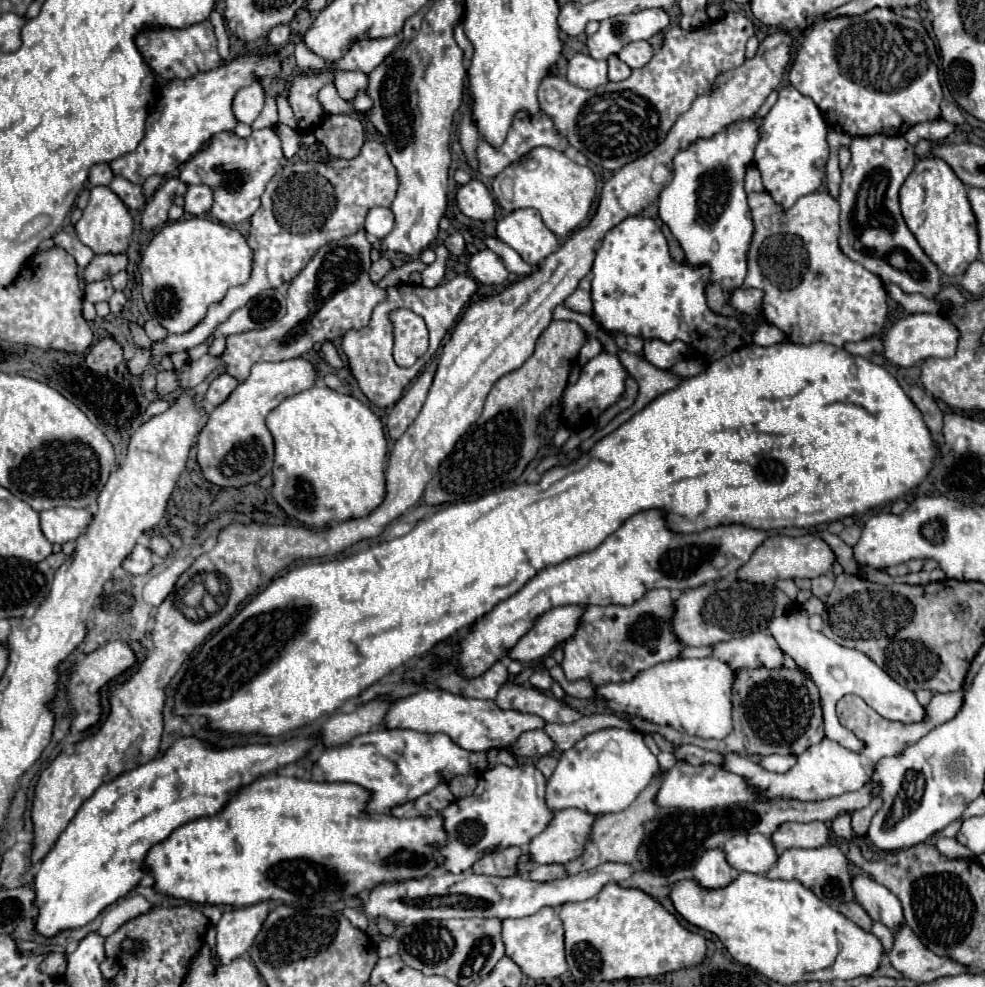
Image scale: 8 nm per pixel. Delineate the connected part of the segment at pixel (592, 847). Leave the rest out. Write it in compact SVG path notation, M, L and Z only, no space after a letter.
M656 778L644 792L638 794L638 798L634 800L634 804L630 804L630 808L622 810L622 812L616 812L616 814L602 814L594 820L592 824L592 830L588 834L588 840L584 844L584 852L570 860L568 864L564 864L566 872L570 876L578 874L578 872L584 872L584 870L592 870L604 862L622 862L622 864L630 864L636 860L636 854L638 854L638 846L644 838L644 822L646 820L652 820L656 814L658 814L658 806L654 804L654 796L658 792L658 786L660 786L660 778Z

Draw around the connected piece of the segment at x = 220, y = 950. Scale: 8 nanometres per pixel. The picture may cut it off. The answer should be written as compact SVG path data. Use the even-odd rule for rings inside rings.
M258 902L246 908L224 912L216 924L216 954L222 964L230 964L234 958L246 954L256 934L260 932L270 912L268 902Z

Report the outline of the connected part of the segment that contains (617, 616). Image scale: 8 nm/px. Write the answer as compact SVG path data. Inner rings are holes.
M666 588L648 590L642 600L634 602L632 606L584 606L584 614L574 636L570 636L570 640L566 640L562 648L564 660L560 666L566 678L570 682L576 682L590 676L594 688L598 688L606 682L632 680L638 672L654 664L678 658L684 646L676 640L670 628L672 614L674 604L670 590Z

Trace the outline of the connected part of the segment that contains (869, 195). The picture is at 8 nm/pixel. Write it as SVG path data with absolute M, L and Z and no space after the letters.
M858 136L858 138L852 138L850 152L852 152L852 162L842 172L842 184L840 184L840 208L842 208L840 248L842 252L848 258L860 262L866 270L880 276L884 282L894 282L908 294L918 292L918 294L924 294L926 298L934 298L938 290L942 288L940 272L936 264L924 254L924 250L920 248L912 232L908 230L898 204L898 190L916 164L914 146L908 144L904 136Z

